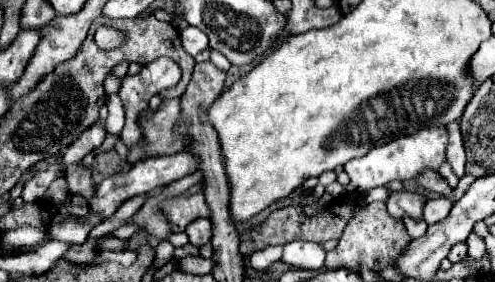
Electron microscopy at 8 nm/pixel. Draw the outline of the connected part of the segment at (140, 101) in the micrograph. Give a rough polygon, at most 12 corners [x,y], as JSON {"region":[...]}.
{"region":[[167,57],[125,77],[119,97],[125,107],[121,139],[141,139],[139,117],[149,99],[177,85],[181,69]]}

